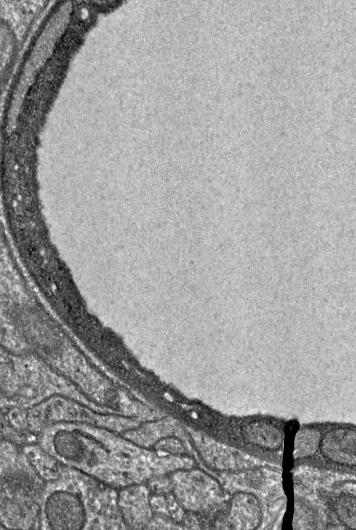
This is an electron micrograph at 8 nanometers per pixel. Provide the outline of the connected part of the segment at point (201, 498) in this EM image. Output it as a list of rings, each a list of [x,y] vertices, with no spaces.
[[[198,467],[175,471],[169,478],[172,494],[186,512],[203,514],[228,498],[219,483]]]

